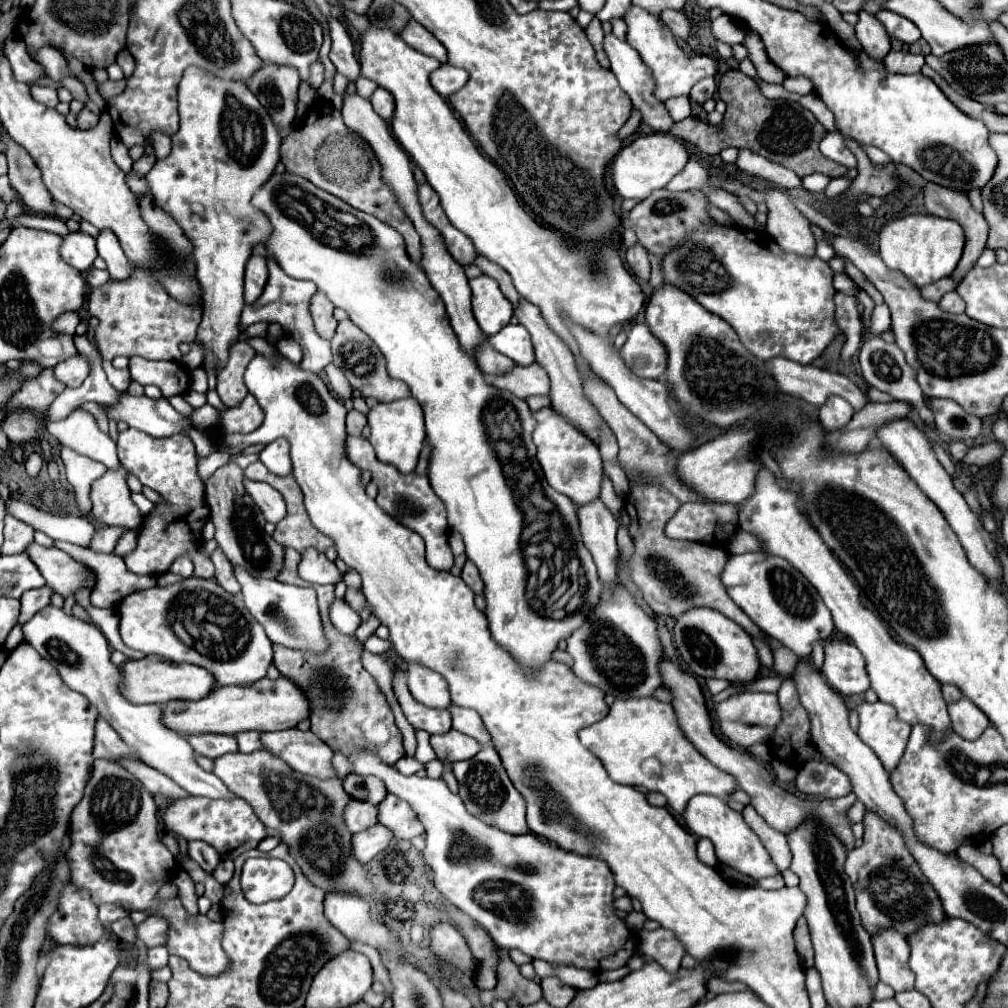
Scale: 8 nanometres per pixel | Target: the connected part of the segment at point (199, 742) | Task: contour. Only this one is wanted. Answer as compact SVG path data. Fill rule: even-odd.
M201 734L187 738L193 750L207 758L219 758L227 752L237 752L235 736L221 736L221 734Z

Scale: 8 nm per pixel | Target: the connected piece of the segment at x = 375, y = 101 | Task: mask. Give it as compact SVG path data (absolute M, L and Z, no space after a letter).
M377 88L369 100L371 100L371 104L373 104L373 110L375 110L385 122L389 122L391 116L393 116L393 110L395 110L393 96L391 96L387 90Z

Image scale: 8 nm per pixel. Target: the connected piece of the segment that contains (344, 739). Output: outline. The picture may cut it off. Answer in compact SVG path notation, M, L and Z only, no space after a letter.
M285 548L285 568L281 568L281 576L277 576L277 580L295 584L295 586L313 586L317 590L319 612L325 624L325 636L329 640L329 648L325 652L301 652L301 650L285 648L281 644L273 644L275 646L273 664L277 666L281 676L293 680L293 684L301 688L301 692L311 704L311 712L309 712L311 732L319 736L331 750L341 752L343 756L349 756L353 748L373 748L373 752L377 752L377 756L381 756L385 764L395 764L401 756L405 756L403 736L395 724L393 710L385 694L379 690L375 678L361 664L363 644L357 642L353 636L347 636L335 630L335 626L329 620L329 606L335 600L333 596L335 588L303 582L297 574L299 560L301 560L301 554L297 550Z

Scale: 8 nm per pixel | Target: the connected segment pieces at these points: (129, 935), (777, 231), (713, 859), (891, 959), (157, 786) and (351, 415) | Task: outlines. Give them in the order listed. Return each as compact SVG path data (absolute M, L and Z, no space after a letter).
M125 918L125 920L117 920L111 924L111 932L123 940L123 942L133 942L135 940L135 924L131 918Z
M765 184L759 188L767 204L767 232L777 240L777 244L799 256L815 254L815 238L809 230L807 218L795 208L785 190Z
M699 838L697 840L697 858L707 866L717 866L719 864L719 860L717 860L717 856L713 852L713 844L711 844L709 838Z
M881 932L873 936L875 960L881 982L889 984L895 992L913 990L913 970L909 968L909 946L907 938L899 932Z
M127 758L127 760L121 760L121 764L133 774L137 776L137 780L151 792L151 794L161 794L169 800L177 800L177 798L183 798L187 796L185 790L181 790L177 784L173 784L173 780L169 780L169 776L157 772L155 768L149 768L147 764L139 762L139 760L133 760L133 758Z
M357 410L347 412L347 434L359 436L365 424L367 424L367 418L361 412L357 412Z

